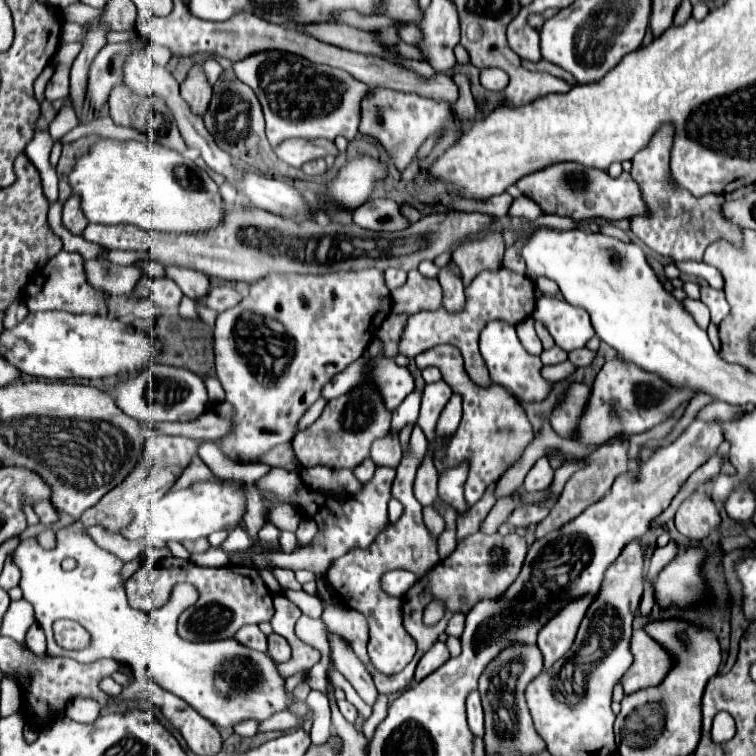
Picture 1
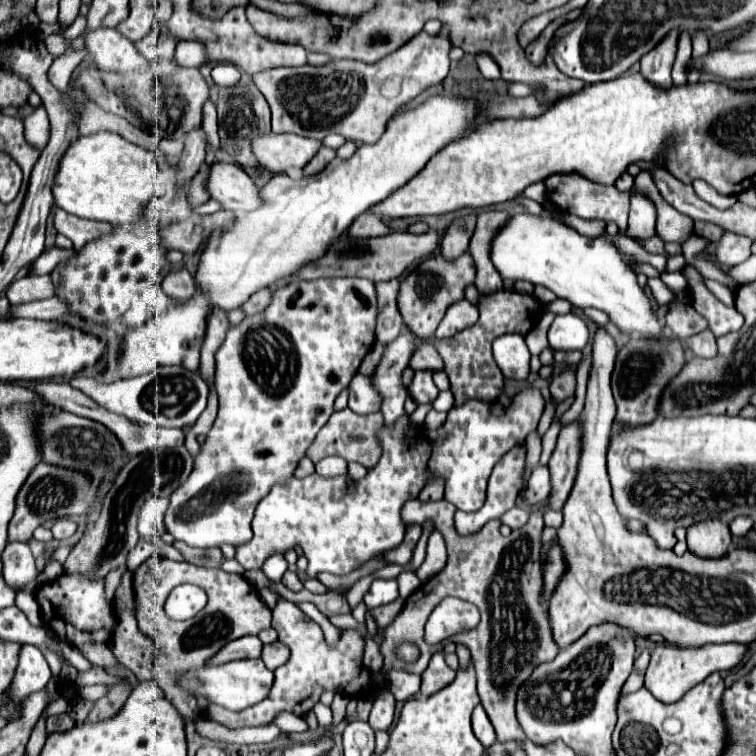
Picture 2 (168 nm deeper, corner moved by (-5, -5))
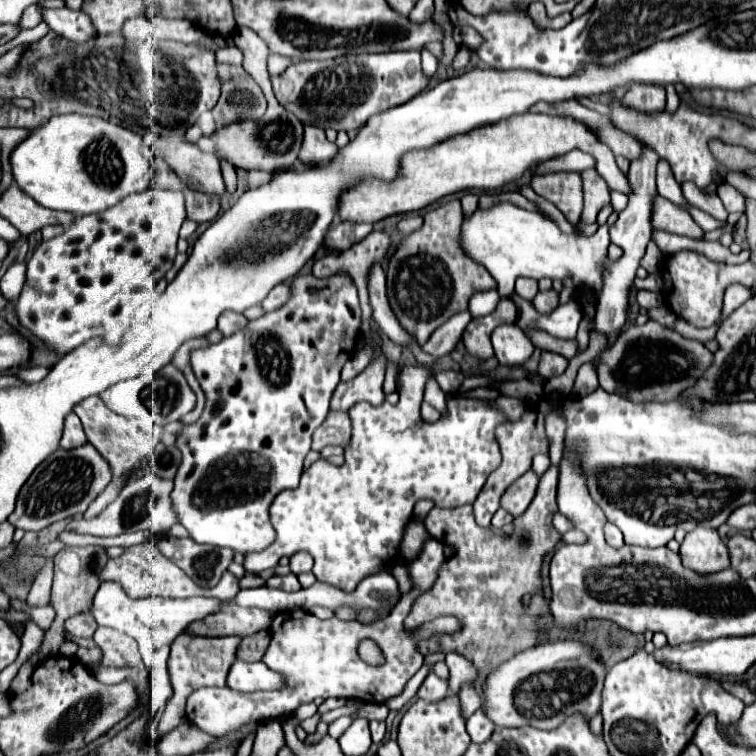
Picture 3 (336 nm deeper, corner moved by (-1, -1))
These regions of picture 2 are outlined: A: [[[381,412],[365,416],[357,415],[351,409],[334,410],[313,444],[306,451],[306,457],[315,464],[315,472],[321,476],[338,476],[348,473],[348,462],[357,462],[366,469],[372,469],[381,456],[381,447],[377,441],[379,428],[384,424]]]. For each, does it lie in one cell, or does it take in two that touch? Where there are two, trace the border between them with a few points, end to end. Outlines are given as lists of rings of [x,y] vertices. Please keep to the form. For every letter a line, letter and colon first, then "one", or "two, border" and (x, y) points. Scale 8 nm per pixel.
A: two, border (348, 461), (342, 456), (330, 454), (314, 463)

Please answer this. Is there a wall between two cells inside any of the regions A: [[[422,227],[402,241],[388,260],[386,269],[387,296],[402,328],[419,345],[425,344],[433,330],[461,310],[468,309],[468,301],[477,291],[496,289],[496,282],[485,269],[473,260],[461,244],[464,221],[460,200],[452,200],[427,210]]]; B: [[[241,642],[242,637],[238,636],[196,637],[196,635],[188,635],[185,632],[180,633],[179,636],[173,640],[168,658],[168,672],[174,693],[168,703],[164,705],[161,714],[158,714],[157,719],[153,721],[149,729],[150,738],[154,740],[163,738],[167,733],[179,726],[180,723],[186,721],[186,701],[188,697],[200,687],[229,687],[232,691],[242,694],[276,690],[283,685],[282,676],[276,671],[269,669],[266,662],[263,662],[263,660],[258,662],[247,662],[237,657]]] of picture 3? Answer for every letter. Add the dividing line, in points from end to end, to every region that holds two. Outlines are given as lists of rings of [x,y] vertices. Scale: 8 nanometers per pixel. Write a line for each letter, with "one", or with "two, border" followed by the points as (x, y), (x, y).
A: one
B: two, border (237, 657), (228, 668), (225, 678), (226, 686)

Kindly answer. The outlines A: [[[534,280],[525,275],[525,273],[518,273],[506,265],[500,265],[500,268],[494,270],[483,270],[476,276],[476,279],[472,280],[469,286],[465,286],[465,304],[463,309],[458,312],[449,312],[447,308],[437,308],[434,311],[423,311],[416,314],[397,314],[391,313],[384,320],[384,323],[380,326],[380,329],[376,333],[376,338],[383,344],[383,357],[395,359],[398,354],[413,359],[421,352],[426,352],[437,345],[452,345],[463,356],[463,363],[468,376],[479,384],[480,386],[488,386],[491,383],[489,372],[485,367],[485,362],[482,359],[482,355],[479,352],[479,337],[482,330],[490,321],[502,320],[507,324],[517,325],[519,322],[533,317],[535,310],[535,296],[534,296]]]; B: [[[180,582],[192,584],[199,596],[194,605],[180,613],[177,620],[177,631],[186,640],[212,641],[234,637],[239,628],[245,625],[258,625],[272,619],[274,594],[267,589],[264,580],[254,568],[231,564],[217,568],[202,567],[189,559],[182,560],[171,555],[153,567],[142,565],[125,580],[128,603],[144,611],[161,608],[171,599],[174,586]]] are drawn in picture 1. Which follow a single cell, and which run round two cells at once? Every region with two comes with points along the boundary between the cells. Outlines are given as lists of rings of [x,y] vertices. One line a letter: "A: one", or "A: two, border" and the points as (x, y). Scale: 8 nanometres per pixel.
A: two, border (409, 315), (398, 342), (399, 353)
B: one

